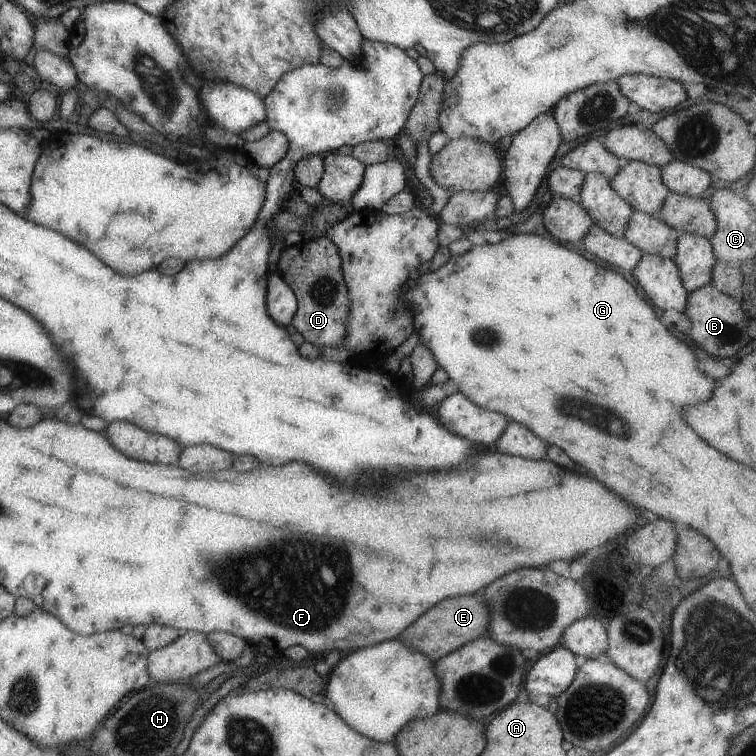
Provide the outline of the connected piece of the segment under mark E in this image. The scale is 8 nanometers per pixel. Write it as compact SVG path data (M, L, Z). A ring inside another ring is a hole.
M477 592L437 602L407 625L395 638L400 639L409 649L424 654L430 661L435 662L474 638L486 634L487 625L488 609L482 602L481 592Z

